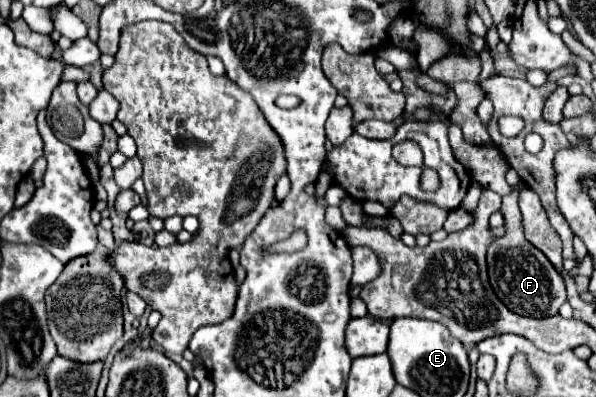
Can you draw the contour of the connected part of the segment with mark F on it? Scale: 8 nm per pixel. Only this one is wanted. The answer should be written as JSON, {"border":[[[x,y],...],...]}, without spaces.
{"border":[[[523,182],[513,186],[511,194],[503,196],[501,212],[505,216],[507,234],[503,238],[497,238],[487,250],[489,280],[495,294],[503,300],[503,304],[511,312],[519,316],[529,316],[529,318],[547,318],[547,316],[555,316],[561,304],[567,302],[567,292],[565,292],[565,282],[561,274],[553,268],[553,264],[549,264],[547,256],[541,250],[533,248],[533,244],[527,246],[527,240],[521,228],[521,212],[517,204],[517,192],[521,192],[521,188],[525,188]]]}

